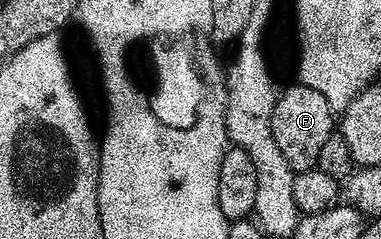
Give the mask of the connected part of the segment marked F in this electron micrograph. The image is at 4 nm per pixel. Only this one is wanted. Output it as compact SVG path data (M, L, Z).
M294 84L278 93L277 103L271 112L271 136L275 136L275 144L279 144L283 160L287 160L293 171L314 169L319 160L319 148L323 148L327 136L334 132L335 111L323 96L319 96L319 92L315 92L315 88Z

